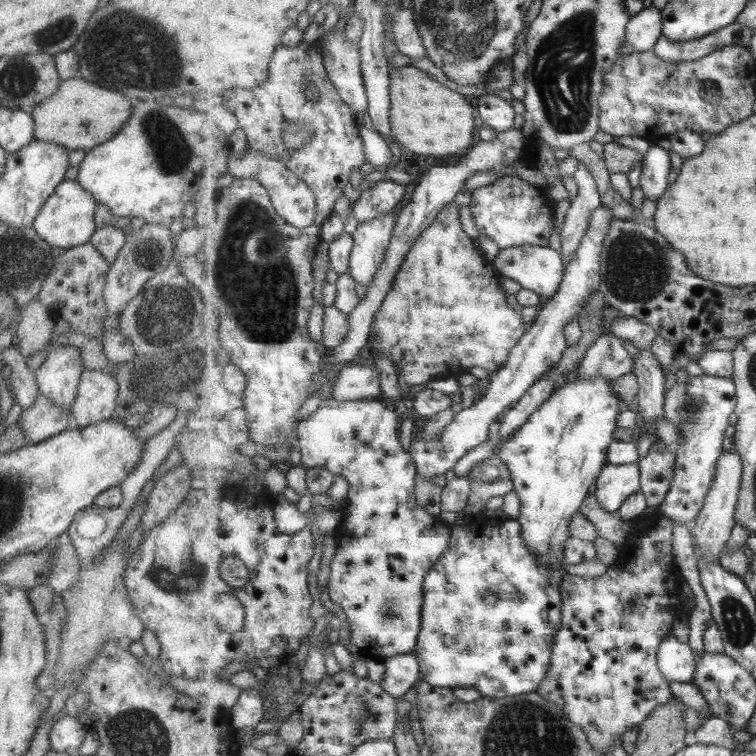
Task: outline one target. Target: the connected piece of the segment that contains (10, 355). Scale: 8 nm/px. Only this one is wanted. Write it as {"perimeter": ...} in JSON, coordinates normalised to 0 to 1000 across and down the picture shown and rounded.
{"perimeter":[[[9,460],[4,464],[4,479],[13,484],[13,503],[19,513],[20,533],[22,533],[29,542],[38,540],[44,530],[53,521],[48,507],[48,496],[45,491],[36,488],[33,476],[22,466],[22,460]]]}

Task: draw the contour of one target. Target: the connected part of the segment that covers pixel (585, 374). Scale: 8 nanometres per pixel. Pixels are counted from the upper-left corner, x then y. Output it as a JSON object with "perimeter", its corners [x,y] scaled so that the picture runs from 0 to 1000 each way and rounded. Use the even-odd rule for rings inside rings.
{"perimeter":[[[798,439],[787,455],[779,460],[772,479],[762,489],[762,503],[799,500],[810,504],[835,493],[840,478],[827,463],[824,448],[806,439]]]}

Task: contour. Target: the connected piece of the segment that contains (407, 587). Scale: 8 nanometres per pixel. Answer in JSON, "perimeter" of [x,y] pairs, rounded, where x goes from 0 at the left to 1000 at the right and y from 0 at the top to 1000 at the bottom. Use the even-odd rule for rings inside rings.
{"perimeter":[[[431,525],[421,541],[393,563],[393,590],[399,599],[399,614],[406,620],[429,618],[443,630],[454,630],[463,642],[454,672],[462,683],[452,690],[451,700],[440,706],[446,726],[437,745],[439,757],[433,774],[434,795],[458,816],[464,829],[464,851],[479,865],[508,876],[519,868],[549,864],[558,832],[562,765],[593,729],[599,693],[553,669],[549,659],[552,614],[530,589],[532,560],[526,542],[515,542],[501,529],[447,530]]]}

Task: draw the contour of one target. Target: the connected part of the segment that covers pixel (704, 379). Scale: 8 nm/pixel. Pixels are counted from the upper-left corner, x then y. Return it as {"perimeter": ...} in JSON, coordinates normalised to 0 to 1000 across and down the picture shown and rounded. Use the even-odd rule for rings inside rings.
{"perimeter":[[[915,497],[910,508],[893,507],[881,520],[881,552],[901,567],[903,586],[894,590],[894,624],[880,663],[869,672],[888,688],[914,696],[923,685],[935,649],[948,635],[948,614],[956,595],[959,569],[971,556],[975,512],[971,499]]]}

